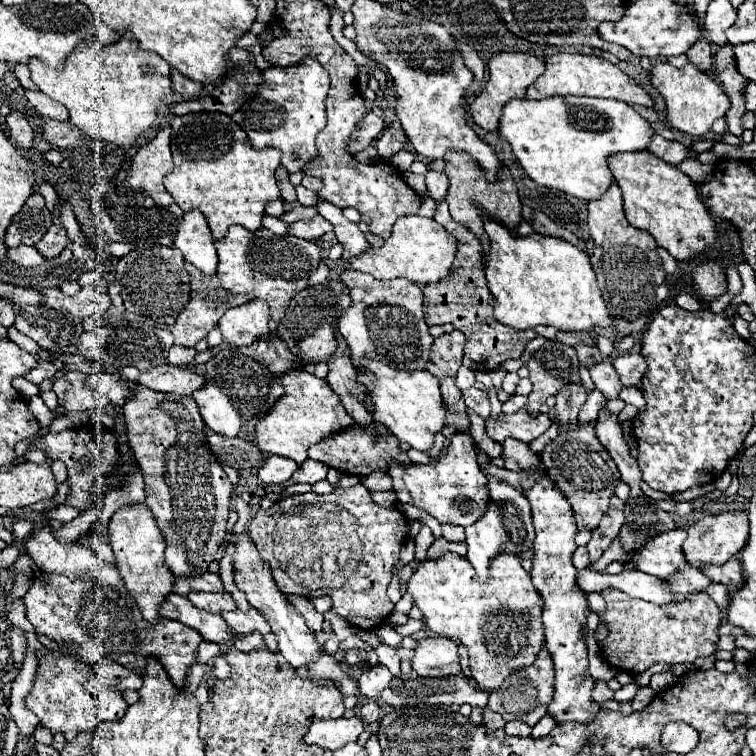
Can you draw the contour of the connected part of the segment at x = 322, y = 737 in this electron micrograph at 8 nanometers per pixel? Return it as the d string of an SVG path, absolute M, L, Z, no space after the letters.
M358 716L352 718L334 718L334 720L314 720L308 728L304 742L318 744L328 750L338 750L348 742L356 742L356 738L364 732L364 722Z

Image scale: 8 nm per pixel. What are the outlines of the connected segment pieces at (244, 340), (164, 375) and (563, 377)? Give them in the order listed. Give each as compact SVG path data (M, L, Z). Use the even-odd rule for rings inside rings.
M254 300L242 306L230 308L220 318L218 328L228 346L242 348L242 346L250 346L258 338L258 334L260 336L270 334L268 322L270 322L268 304L262 300Z
M162 364L158 368L150 368L146 372L140 372L138 384L148 386L156 392L164 392L164 394L192 396L192 392L206 386L206 378L192 372L192 370L180 370L172 364Z
M548 340L534 352L526 366L534 386L526 404L528 414L540 414L540 406L548 400L548 396L554 396L562 388L580 382L576 350L560 342Z

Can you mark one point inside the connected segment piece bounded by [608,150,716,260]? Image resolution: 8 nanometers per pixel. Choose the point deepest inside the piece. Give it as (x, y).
(658, 198)

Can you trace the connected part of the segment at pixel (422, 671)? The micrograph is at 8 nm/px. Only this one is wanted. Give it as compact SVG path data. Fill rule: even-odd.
M442 636L422 638L418 640L414 652L416 654L412 658L412 668L414 672L418 672L418 676L442 678L442 676L462 674L458 644L448 638Z

